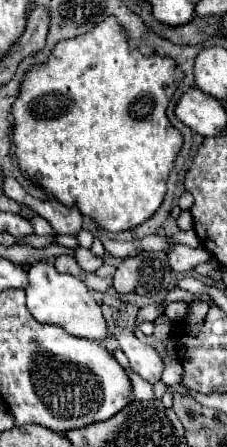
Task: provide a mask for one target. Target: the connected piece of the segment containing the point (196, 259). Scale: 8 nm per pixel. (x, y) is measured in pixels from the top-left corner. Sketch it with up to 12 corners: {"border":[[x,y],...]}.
{"border":[[177,244],[169,252],[175,272],[189,272],[211,254],[199,246]]}

